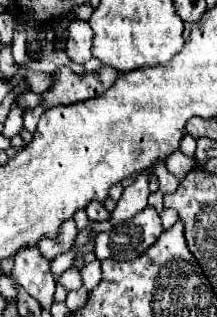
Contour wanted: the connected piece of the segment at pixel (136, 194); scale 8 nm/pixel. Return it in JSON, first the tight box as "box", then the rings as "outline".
{"box":[111,170,149,224],"outline":[[[149,170],[145,174],[137,174],[135,182],[123,190],[123,196],[117,202],[117,208],[111,212],[111,222],[117,224],[121,220],[131,218],[139,210],[147,206],[147,196],[149,196]]]}

